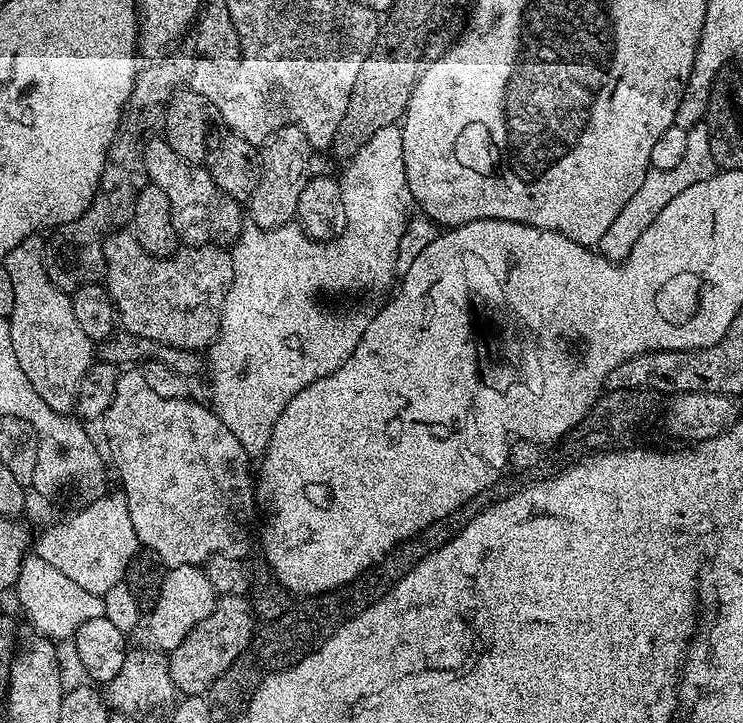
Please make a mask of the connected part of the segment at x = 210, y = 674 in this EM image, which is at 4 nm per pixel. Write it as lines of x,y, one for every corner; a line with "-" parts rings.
220,596
216,608
178,646
167,653
170,678
177,693
184,696
204,696
212,683
226,671
250,646
258,631
258,620
248,596

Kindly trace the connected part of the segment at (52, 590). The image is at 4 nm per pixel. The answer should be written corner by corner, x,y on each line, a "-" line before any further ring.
35,554
24,557
14,595
25,618
40,631
37,633
53,642
71,641
78,629
90,622
90,618
104,615
102,596
90,594
90,590
82,590
82,586
66,578
66,574
61,571
54,570
54,566
49,566
43,558
38,558

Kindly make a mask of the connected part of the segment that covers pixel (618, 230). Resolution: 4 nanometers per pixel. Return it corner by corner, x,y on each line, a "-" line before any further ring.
707,123
695,124
688,129
686,154
682,157
682,162
678,162
678,166
674,166
674,170
658,170
657,168
649,170
646,178
642,178
642,186
638,186
638,194
634,194
634,198
630,198
630,202
620,211
618,218
614,218
614,222
610,222
610,230
606,230
606,234
602,234
598,245
599,252
608,260
617,262
627,260
630,250
634,250
634,242
638,242
638,238
642,238
646,226
650,226
650,222
654,222
654,218
658,218
658,214
662,210
666,210
666,202
670,202
670,198
674,198
679,192
686,190
686,186
694,186
694,182
702,182
706,178
715,176
717,171
714,158
710,154

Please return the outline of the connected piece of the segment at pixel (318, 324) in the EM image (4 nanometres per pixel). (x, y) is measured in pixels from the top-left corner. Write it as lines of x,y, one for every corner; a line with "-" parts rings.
391,124
378,130
378,134
374,134
374,138
370,138
370,142
366,142
357,150
343,167
344,173
339,173
338,179
342,198
346,202
346,230
337,240
327,242
312,240
305,234
299,223
293,222
283,224
281,228
244,226
230,248
234,278
220,311
219,337
212,341
206,352
206,372
209,377
212,375
212,401
210,401
212,411
230,430
230,434
234,434
234,438
238,438
238,442
242,442
242,450
246,450
246,454
250,458
263,457
270,442
270,434
274,430
274,422
278,422
278,414
282,414
282,410
286,410
286,402
290,402
290,398
294,398
294,394
298,394
298,390
310,386
310,382
318,382
318,378
326,378
326,374
334,374
334,370
338,370
338,366
342,366
342,362
346,362
346,358
350,358
350,354
354,354
354,350
362,338
365,325
363,319
359,320
352,312
331,312
328,308
319,308
316,305
316,295
319,292
372,292
375,288
386,287
391,282
392,276
397,275
398,242
402,242
402,234
414,215
414,201
410,186
406,182
406,162
402,158
402,134
399,127
396,124

